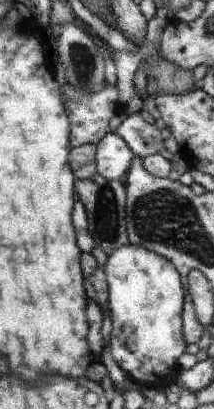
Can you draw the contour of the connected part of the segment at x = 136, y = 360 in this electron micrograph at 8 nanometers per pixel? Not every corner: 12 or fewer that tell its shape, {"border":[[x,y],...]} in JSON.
{"border":[[113,251],[113,359],[166,386],[188,346],[185,291],[168,259]]}

